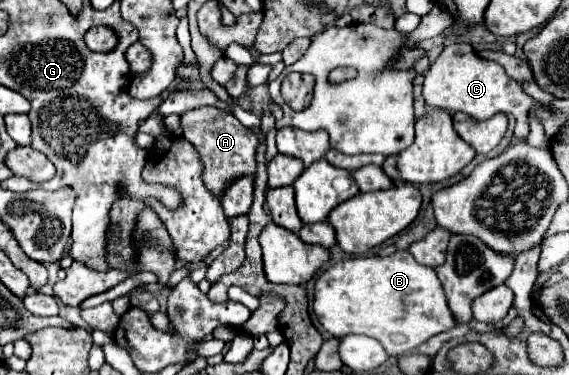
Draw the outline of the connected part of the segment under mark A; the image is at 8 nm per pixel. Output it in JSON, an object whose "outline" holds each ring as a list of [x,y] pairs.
{"outline":[[[194,108],[192,112],[180,114],[180,128],[182,136],[198,150],[204,166],[202,180],[216,198],[222,198],[224,190],[240,176],[256,174],[256,148],[260,140],[234,114],[220,108]]]}

